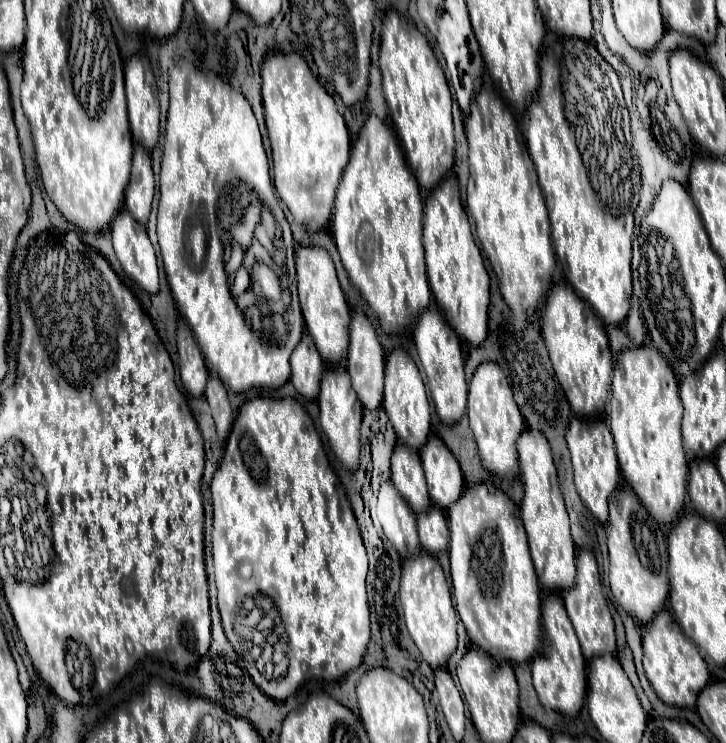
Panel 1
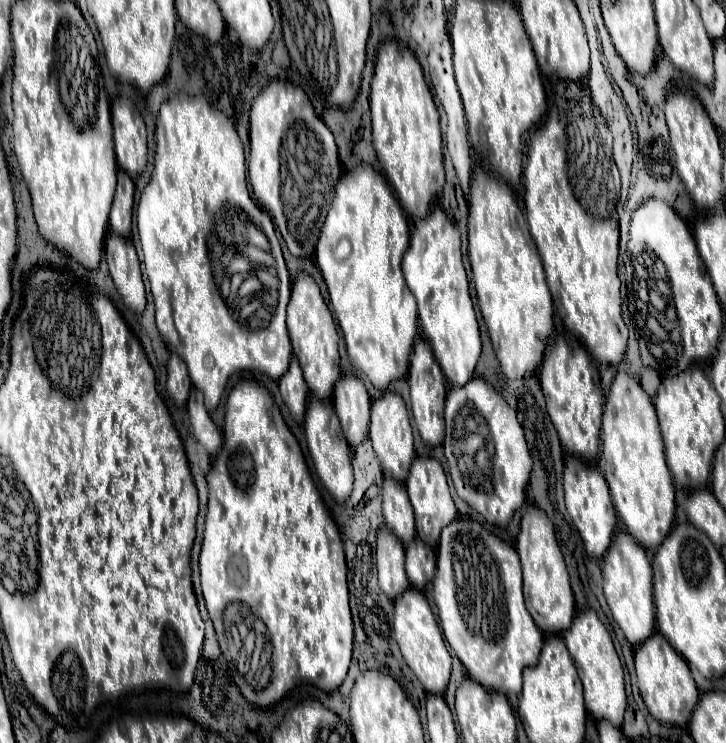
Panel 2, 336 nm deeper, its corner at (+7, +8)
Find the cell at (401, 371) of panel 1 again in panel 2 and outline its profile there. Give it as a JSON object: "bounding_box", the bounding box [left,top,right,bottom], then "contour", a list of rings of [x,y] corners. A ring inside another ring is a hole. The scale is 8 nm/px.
{"bounding_box":[369,392,415,480],"contour":[[[387,392],[383,396],[383,400],[373,400],[369,438],[373,440],[373,448],[381,462],[383,474],[391,476],[395,480],[405,480],[409,466],[413,462],[413,456],[415,456],[415,444],[413,444],[413,430],[411,430],[407,406],[397,392]]]}

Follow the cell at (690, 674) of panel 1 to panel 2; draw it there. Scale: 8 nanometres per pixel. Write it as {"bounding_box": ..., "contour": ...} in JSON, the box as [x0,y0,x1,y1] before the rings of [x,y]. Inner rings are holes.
{"bounding_box":[635,632,699,726],"contour":[[[655,632],[651,638],[639,644],[639,648],[635,650],[635,670],[643,702],[649,708],[651,716],[663,724],[675,724],[675,726],[687,724],[697,704],[699,690],[695,686],[687,662],[683,660],[683,656],[679,656],[679,652],[675,652],[675,648],[671,648],[671,644],[663,634]]]}

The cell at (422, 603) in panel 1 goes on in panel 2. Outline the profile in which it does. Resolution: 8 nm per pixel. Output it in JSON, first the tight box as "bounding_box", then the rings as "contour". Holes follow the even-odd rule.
{"bounding_box":[393,588,451,694],"contour":[[[409,588],[395,598],[393,628],[395,628],[395,640],[399,642],[401,654],[407,662],[407,666],[413,670],[413,674],[423,684],[425,692],[443,694],[447,690],[449,676],[451,676],[451,654],[447,650],[447,644],[445,644],[443,632],[437,624],[437,618],[433,614],[427,598],[423,596],[423,592],[419,592],[417,588]]]}

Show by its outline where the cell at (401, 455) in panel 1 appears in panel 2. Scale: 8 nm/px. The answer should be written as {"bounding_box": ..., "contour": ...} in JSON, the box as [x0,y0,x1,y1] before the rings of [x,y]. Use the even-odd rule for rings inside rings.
{"bounding_box":[383,478,415,544],"contour":[[[393,478],[383,482],[383,516],[387,528],[403,542],[409,544],[415,538],[415,516],[405,490],[405,484]]]}

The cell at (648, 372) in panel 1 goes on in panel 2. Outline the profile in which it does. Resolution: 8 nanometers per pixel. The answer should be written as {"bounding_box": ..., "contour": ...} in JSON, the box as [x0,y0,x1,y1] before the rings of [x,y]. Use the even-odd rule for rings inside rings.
{"bounding_box":[601,372,675,548],"contour":[[[619,372],[609,388],[601,426],[601,464],[613,506],[627,532],[631,532],[643,548],[657,548],[673,526],[675,488],[671,470],[665,462],[655,406],[633,374]]]}

